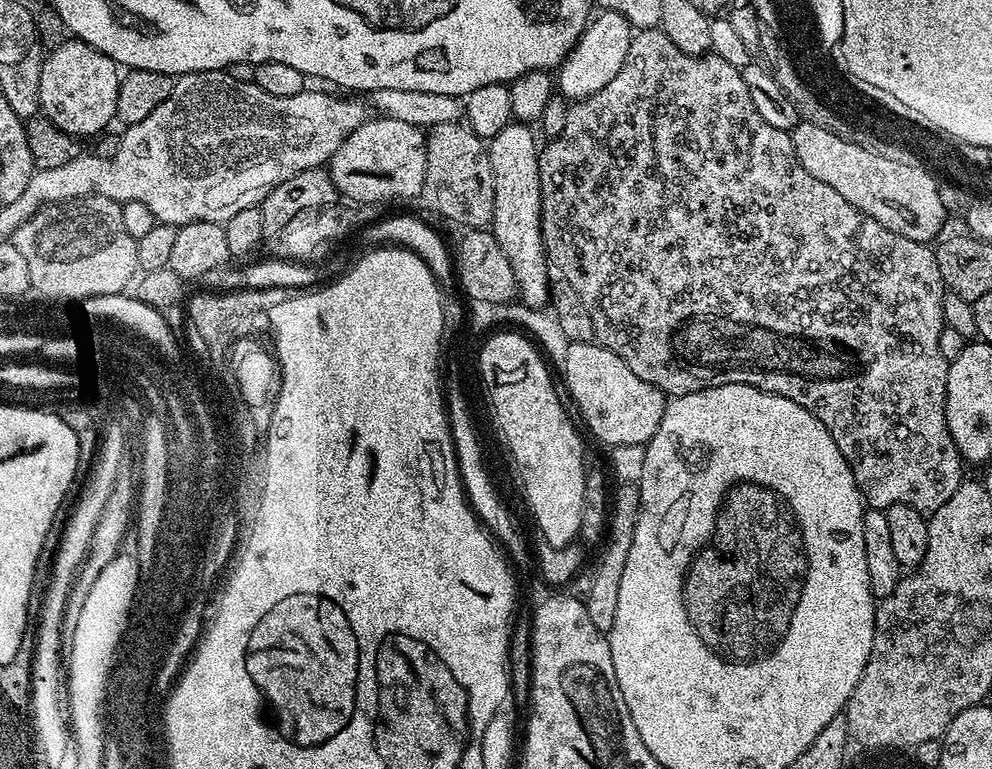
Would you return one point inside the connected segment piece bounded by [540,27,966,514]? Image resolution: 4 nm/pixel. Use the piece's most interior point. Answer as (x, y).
(707, 255)

